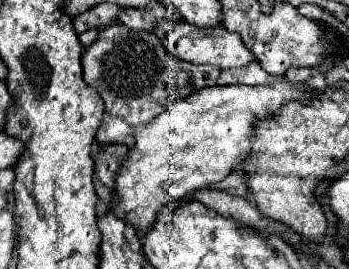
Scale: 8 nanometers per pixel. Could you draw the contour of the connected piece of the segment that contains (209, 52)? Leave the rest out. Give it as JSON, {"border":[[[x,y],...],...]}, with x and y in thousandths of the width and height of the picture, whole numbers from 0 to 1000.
{"border":[[[464,78],[453,93],[453,115],[441,115],[470,167],[481,175],[487,197],[499,197],[510,219],[556,234],[556,242],[607,242],[625,249],[630,264],[642,257],[682,257],[682,249],[705,249],[728,227],[728,204],[699,175],[688,130],[670,130],[659,115],[648,115],[642,100],[625,100],[625,115],[567,115],[567,100],[544,100],[539,86],[487,86],[487,78]]]}

